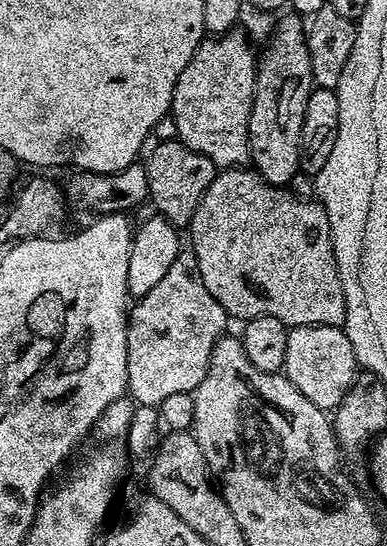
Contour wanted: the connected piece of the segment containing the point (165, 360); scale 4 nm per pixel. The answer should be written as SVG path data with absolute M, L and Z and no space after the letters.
M190 250L180 251L177 260L159 279L158 284L131 305L126 338L127 395L137 405L145 404L146 407L155 409L173 394L195 392L202 378L206 378L210 366L210 354L220 337L225 335L227 328L224 327L228 323L230 323L228 312L222 310L218 298L214 298L214 294L210 294L210 290L206 290L202 282L195 254Z

